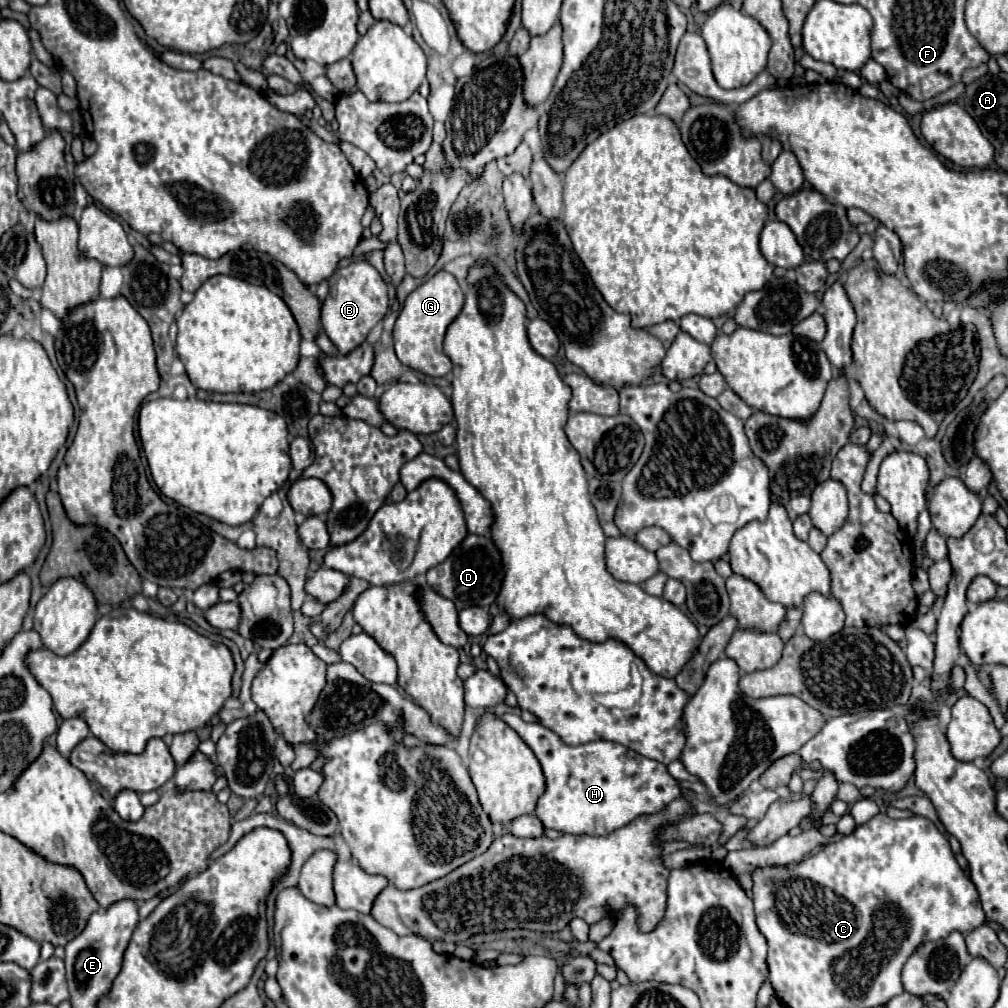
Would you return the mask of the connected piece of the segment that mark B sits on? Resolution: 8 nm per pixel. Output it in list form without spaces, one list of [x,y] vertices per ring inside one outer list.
[[[356,262],[338,268],[328,282],[330,282],[330,294],[322,306],[320,322],[330,342],[336,346],[338,354],[346,356],[366,340],[368,332],[388,312],[388,286],[384,278],[378,274],[378,270],[368,262]]]

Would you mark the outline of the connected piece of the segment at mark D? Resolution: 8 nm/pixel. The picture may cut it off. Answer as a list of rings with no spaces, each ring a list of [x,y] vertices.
[[[468,534],[458,548],[438,566],[430,568],[426,572],[426,582],[444,598],[452,600],[458,610],[468,608],[468,606],[480,606],[480,608],[490,608],[502,588],[504,582],[504,564],[500,550],[496,548],[494,540],[490,536],[478,536],[478,534]]]

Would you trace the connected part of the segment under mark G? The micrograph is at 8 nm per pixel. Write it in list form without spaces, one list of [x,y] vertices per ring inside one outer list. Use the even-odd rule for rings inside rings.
[[[446,270],[436,272],[416,290],[412,290],[394,326],[394,344],[398,360],[404,366],[410,366],[412,370],[418,370],[426,376],[438,376],[438,378],[448,376],[452,370],[452,362],[442,352],[442,340],[450,322],[460,314],[462,304],[464,304],[464,292],[460,290],[456,278]]]

